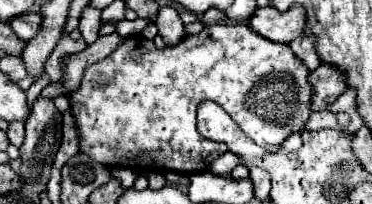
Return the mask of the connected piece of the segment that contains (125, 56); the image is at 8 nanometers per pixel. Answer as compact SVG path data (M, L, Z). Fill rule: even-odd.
M220 23L206 25L200 33L196 33L196 35L186 35L186 39L182 39L178 45L166 47L166 49L156 49L154 41L152 41L152 39L146 39L144 35L130 35L130 37L126 37L106 59L94 63L94 65L88 65L88 67L84 69L82 85L78 85L76 91L68 93L70 111L72 111L72 117L74 117L74 121L76 121L76 129L78 129L78 141L80 141L80 143L78 143L78 151L84 153L84 155L88 155L90 159L102 163L102 165L108 165L108 167L122 165L122 167L136 169L136 171L148 171L148 169L152 167L154 171L176 171L176 173L184 173L184 175L208 171L208 169L210 169L210 163L212 163L214 159L218 159L220 155L224 155L228 149L226 149L226 145L216 143L216 141L208 141L208 139L204 139L204 137L198 133L198 129L196 129L196 109L198 109L200 101L204 101L204 99L216 101L216 103L240 125L240 129L242 129L254 143L258 143L260 147L282 145L290 135L304 131L306 121L308 121L310 115L312 115L312 97L314 97L314 89L312 89L308 77L310 77L310 69L292 53L290 45L286 45L286 43L272 43L270 39L262 37L260 33L256 33L254 29L250 29L250 25L244 25L244 23L236 23L236 25L234 25L234 23L232 23L232 25L220 25Z

